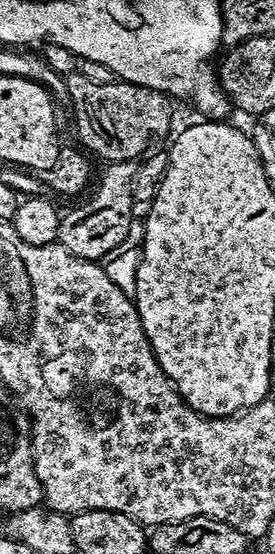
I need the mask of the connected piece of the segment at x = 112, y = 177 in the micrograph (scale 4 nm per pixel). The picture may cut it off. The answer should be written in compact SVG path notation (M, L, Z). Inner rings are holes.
M107 163L103 176L94 184L95 192L80 207L64 214L59 221L59 238L57 242L69 253L88 261L103 261L114 247L119 247L131 231L131 183L134 181L136 164Z

